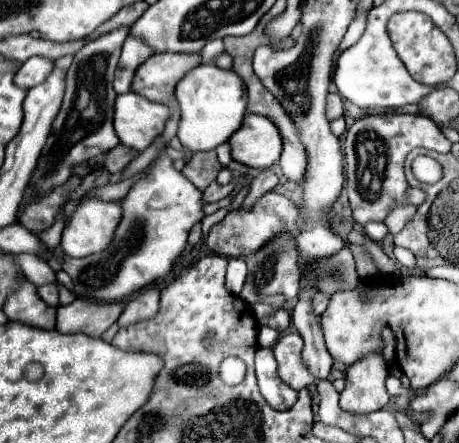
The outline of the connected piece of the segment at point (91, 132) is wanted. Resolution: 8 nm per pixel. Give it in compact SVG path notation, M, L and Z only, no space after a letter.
M120 27L116 31L110 31L90 41L86 47L82 47L74 55L74 63L66 75L66 95L64 95L62 109L58 117L54 119L52 135L48 137L48 143L40 155L38 167L30 179L30 187L26 189L22 205L26 205L32 195L34 197L42 195L44 191L50 191L62 185L64 181L68 181L74 175L72 171L74 165L86 163L94 155L100 155L102 151L106 153L120 143L112 127L114 99L116 99L112 81L114 81L114 71L120 59L120 49L126 37L128 37L128 27Z

